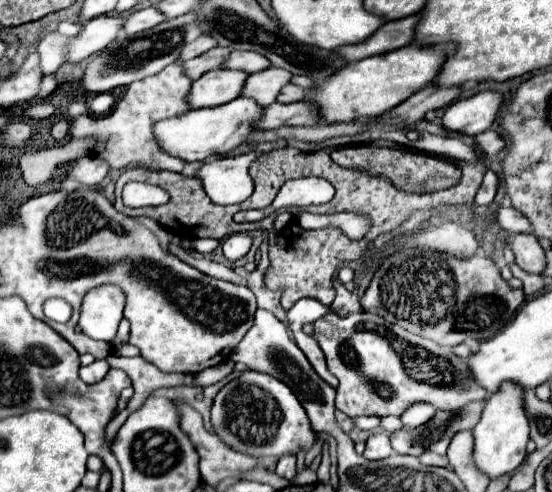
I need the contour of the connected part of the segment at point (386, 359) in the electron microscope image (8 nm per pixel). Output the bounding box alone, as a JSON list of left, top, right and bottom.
[313,312,487,418]

